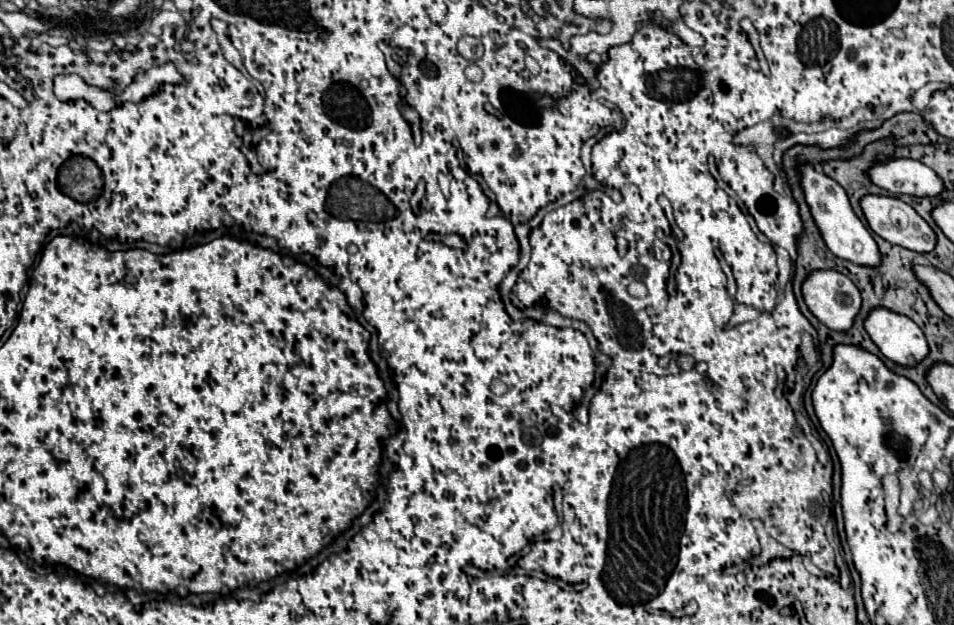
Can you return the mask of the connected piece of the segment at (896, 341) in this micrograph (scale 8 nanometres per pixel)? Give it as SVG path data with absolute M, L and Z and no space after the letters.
M877 308L865 320L865 330L881 354L899 366L917 366L929 354L925 334L911 318L903 314Z

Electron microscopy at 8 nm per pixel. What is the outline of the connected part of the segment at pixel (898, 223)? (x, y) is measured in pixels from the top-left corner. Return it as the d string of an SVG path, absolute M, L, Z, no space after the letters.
M869 194L869 196L865 196L861 200L861 208L863 208L863 214L865 214L871 230L875 234L879 234L881 238L885 238L887 242L897 244L897 246L903 246L903 248L913 250L913 252L919 252L919 254L927 254L927 252L933 252L935 250L937 236L935 236L933 228L909 204L905 204L903 200L891 198L891 196L875 196L875 194Z

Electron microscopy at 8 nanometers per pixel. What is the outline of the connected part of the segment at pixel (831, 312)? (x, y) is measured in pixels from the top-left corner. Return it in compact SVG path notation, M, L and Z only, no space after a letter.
M835 270L811 272L811 276L803 284L803 298L805 298L807 306L809 306L809 310L827 328L837 330L837 332L847 332L853 326L855 316L861 310L861 292L857 290L857 286L847 276L843 276L841 272L835 272Z

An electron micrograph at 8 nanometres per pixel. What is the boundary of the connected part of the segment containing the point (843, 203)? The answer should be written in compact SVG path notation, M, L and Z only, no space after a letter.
M801 166L799 172L801 172L801 184L803 184L803 190L805 190L807 204L809 204L811 214L813 214L813 218L815 218L821 234L823 234L823 240L825 240L827 248L835 256L839 256L847 262L853 262L857 266L879 268L881 266L879 246L873 240L873 236L869 234L869 230L863 226L863 222L855 216L845 190L835 180L831 180L829 176L817 172L813 166Z

